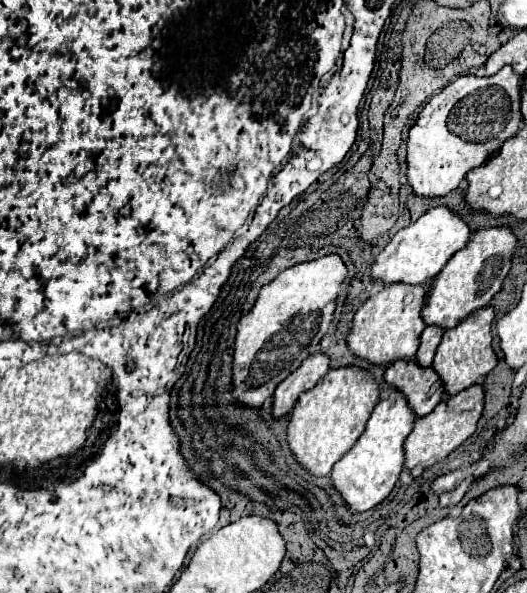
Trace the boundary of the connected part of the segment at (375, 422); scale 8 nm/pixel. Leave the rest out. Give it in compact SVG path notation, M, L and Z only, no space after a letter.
M397 389L391 391L389 397L381 399L375 405L371 419L367 421L365 433L359 437L353 449L347 455L343 455L343 459L333 467L333 475L331 475L333 485L353 513L363 513L375 507L391 493L403 471L403 463L405 463L403 443L407 435L413 431L415 421L417 415L415 411L411 411L411 405L407 403L405 395Z

